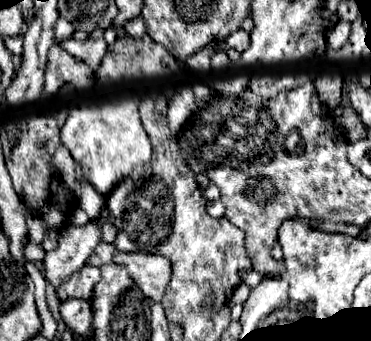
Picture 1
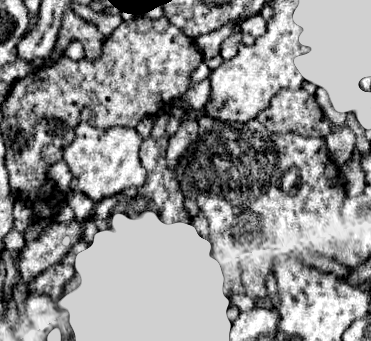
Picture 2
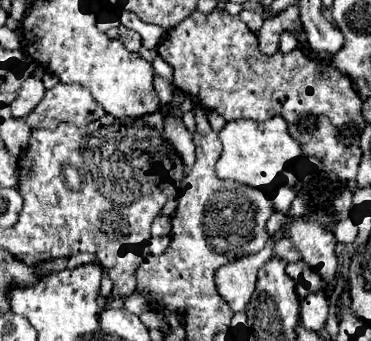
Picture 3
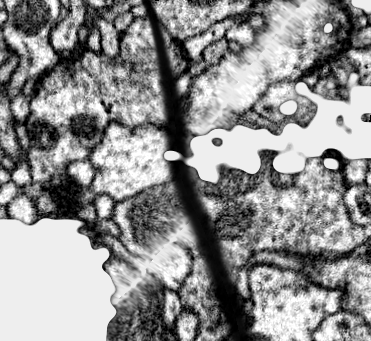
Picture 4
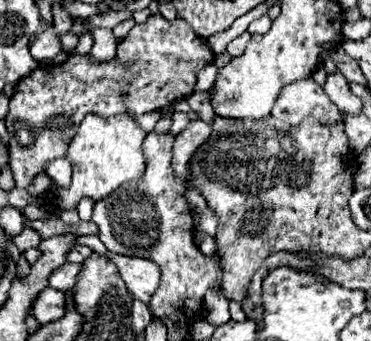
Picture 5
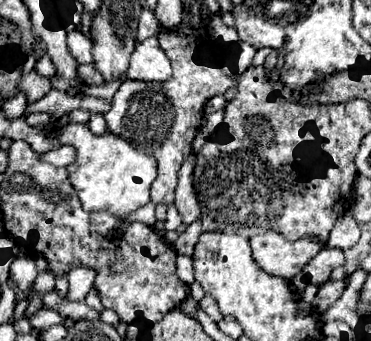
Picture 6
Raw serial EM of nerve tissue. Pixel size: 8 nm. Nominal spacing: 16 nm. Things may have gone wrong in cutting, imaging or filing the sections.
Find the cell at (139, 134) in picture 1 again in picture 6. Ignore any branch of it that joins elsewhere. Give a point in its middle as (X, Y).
(111, 177)

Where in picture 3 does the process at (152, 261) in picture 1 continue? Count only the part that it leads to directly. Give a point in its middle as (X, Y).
(235, 283)

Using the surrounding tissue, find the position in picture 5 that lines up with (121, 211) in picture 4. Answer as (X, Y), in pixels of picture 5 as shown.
(101, 211)

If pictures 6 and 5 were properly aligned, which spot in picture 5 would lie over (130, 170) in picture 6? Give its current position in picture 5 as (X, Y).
(117, 162)

